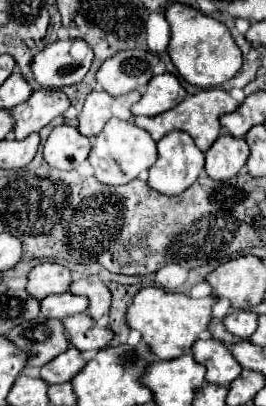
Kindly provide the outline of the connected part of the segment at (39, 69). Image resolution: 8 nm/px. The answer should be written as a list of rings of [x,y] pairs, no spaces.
[[[82,39],[56,41],[42,49],[34,61],[32,71],[36,81],[46,89],[62,89],[80,83],[92,65],[90,45]]]

